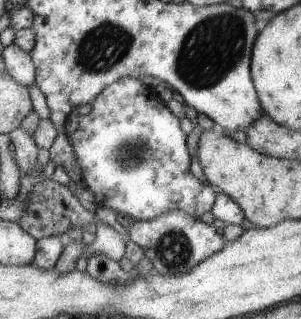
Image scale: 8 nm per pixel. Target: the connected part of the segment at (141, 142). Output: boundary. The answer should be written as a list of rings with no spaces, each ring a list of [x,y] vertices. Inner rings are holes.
[[[123,78],[118,82],[112,83],[109,87],[106,87],[106,90],[95,99],[93,109],[88,114],[79,115],[78,113],[71,113],[66,118],[65,131],[67,131],[67,135],[69,135],[69,139],[71,139],[71,143],[73,143],[77,163],[81,165],[82,181],[94,194],[94,199],[98,206],[110,207],[119,214],[129,215],[131,218],[139,221],[157,219],[160,215],[165,215],[166,213],[177,210],[186,211],[198,218],[201,217],[203,213],[212,211],[219,192],[213,184],[210,183],[207,185],[205,181],[201,181],[199,177],[193,175],[193,171],[191,171],[191,159],[193,159],[193,157],[191,157],[191,153],[189,153],[189,143],[187,143],[189,137],[187,137],[187,133],[181,129],[179,117],[161,101],[155,88],[144,85],[141,79]]]

